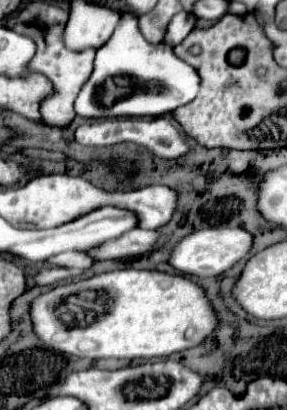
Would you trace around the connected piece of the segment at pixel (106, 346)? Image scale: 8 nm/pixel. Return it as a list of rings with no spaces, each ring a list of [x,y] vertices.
[[[114,270],[88,280],[62,284],[32,302],[30,308],[34,334],[44,340],[52,350],[80,358],[164,358],[202,344],[216,328],[218,314],[208,300],[202,286],[186,276],[164,274],[156,270]]]

